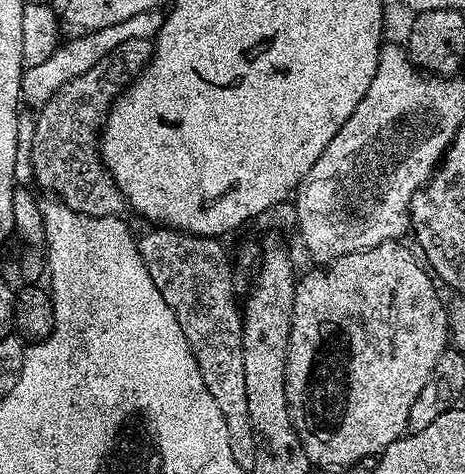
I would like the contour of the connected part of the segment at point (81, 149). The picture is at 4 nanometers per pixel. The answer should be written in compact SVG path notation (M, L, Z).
M66 84L56 90L38 109L38 114L31 132L31 146L29 158L31 168L38 184L57 194L60 203L79 213L93 216L122 215L126 211L126 198L115 185L110 174L102 164L102 158L97 153L98 135L103 119L110 110L107 103L107 94L99 94L99 88L93 86L67 86Z

